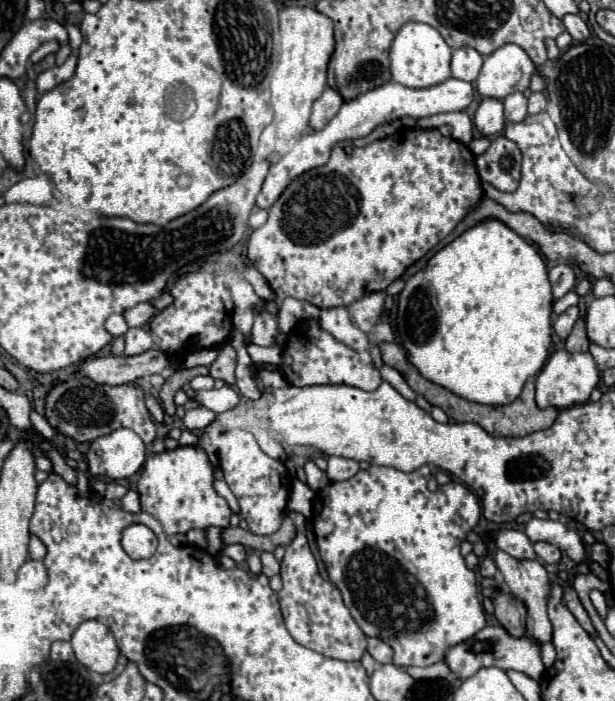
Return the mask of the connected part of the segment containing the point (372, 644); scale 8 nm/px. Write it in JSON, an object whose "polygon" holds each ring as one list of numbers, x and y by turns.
{"polygon":[[368,639,368,653,378,663,390,663,392,661,392,649,384,641,380,641,380,639]]}

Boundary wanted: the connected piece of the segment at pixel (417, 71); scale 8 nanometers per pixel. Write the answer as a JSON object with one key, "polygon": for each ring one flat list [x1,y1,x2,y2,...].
{"polygon":[[406,23,396,33,390,47,390,73,392,79,406,87,432,87,450,77,452,49,442,35,426,23]]}

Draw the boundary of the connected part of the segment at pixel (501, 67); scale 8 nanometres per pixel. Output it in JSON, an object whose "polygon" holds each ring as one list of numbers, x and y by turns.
{"polygon":[[504,45,484,57,476,91,480,97,506,99,516,91,524,91,532,73,536,73,536,67,530,57,518,45]]}

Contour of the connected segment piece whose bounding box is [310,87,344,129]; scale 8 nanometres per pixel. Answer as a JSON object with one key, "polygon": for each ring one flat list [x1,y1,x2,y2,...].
{"polygon":[[326,87,326,91,322,93,322,97,314,103,312,107,312,117,310,117,310,127,312,129,322,129,340,109,340,105,344,103,342,95,332,89,332,87]]}

